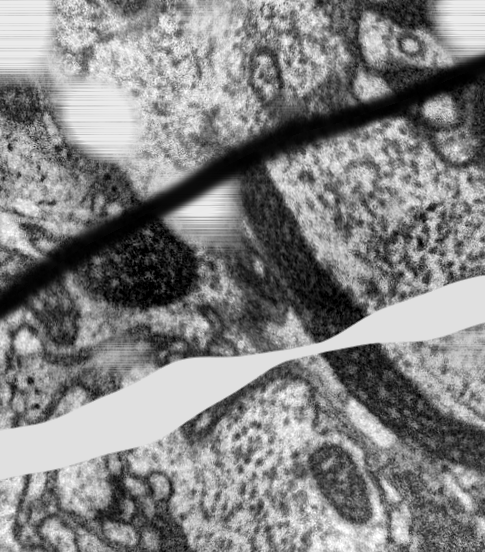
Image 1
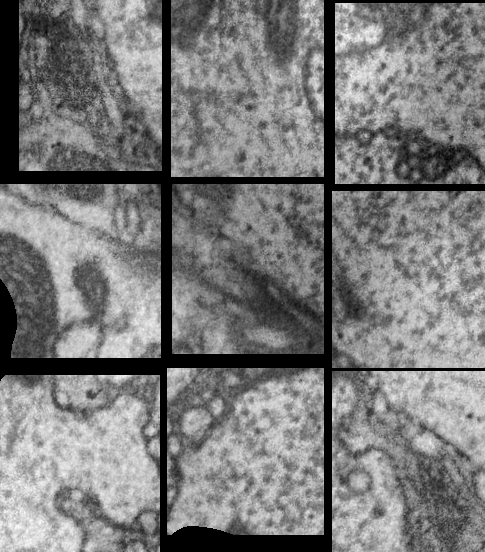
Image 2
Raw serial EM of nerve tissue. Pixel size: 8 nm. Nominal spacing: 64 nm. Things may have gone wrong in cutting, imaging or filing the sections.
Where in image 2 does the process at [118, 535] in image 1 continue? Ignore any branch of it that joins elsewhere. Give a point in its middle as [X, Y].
[149, 520]

